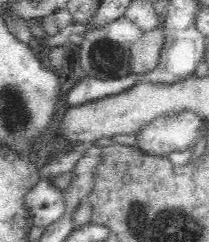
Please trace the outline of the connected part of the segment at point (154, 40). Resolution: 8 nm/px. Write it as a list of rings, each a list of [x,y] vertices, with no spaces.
[[[159,26],[155,30],[145,31],[131,47],[130,74],[153,71],[160,61],[164,45],[165,31]]]

